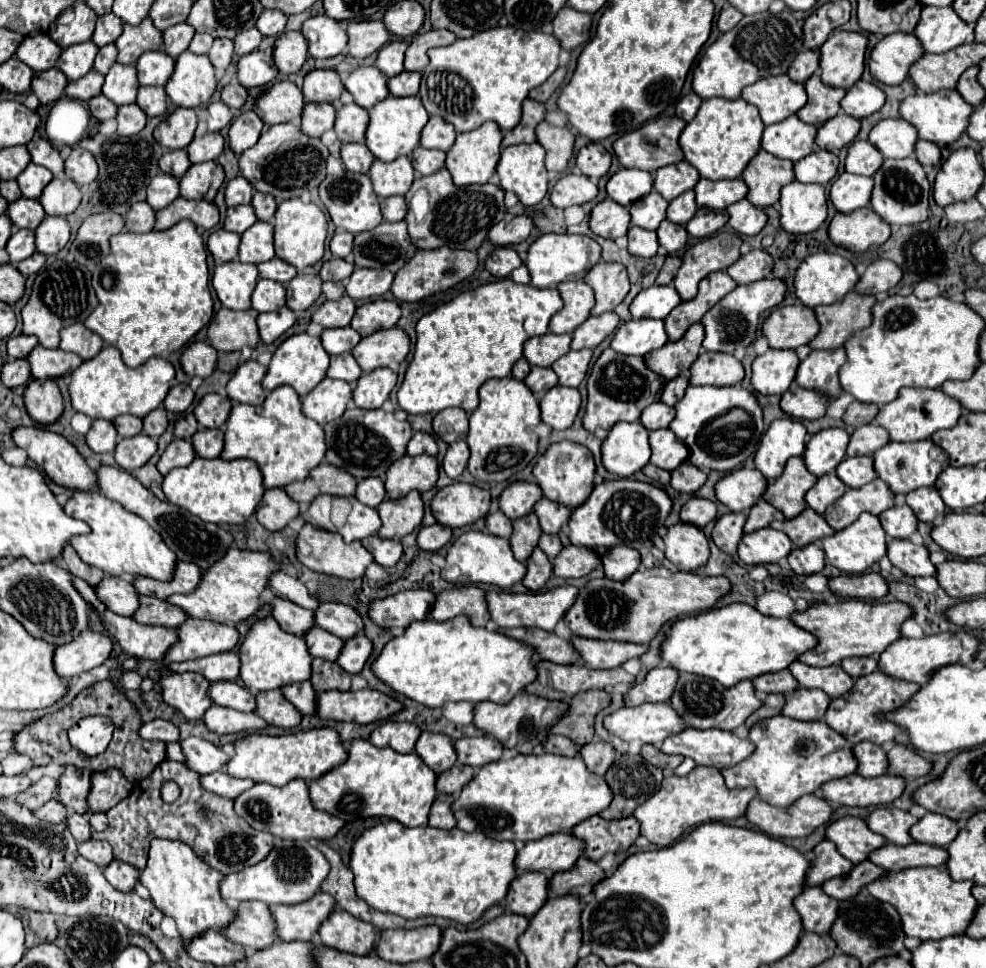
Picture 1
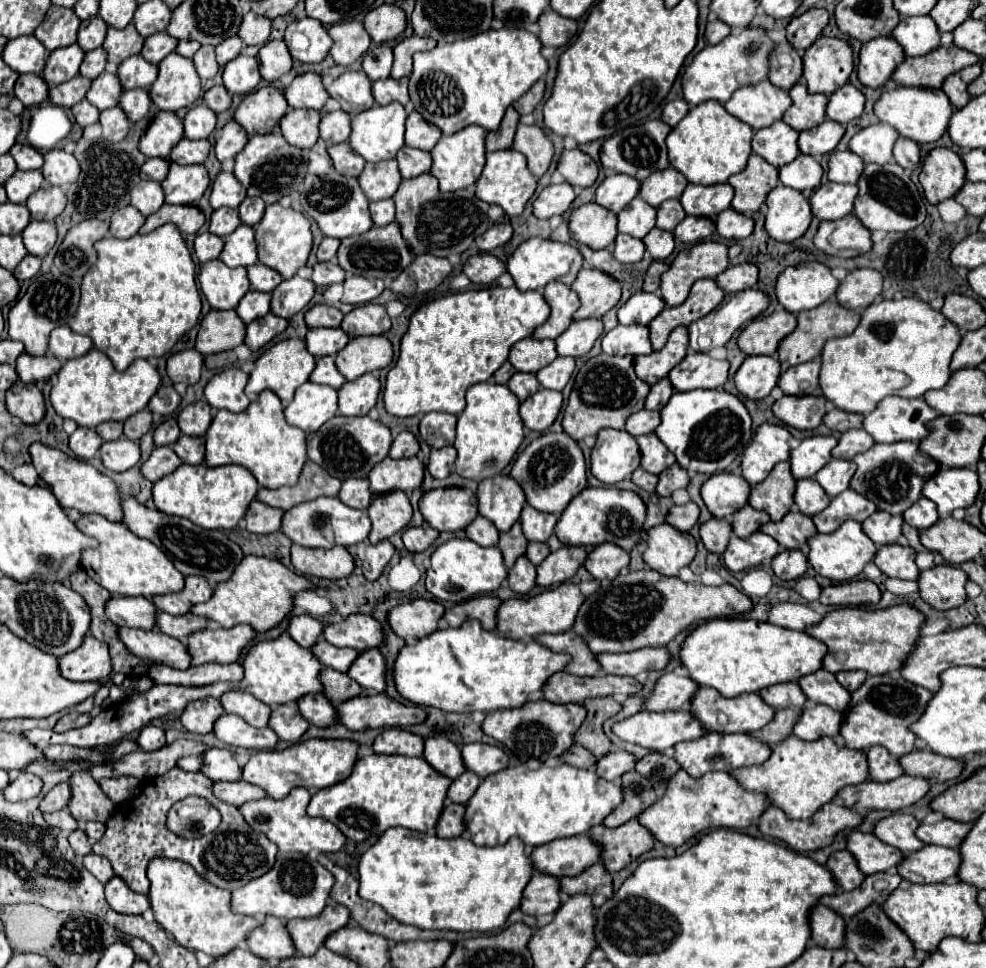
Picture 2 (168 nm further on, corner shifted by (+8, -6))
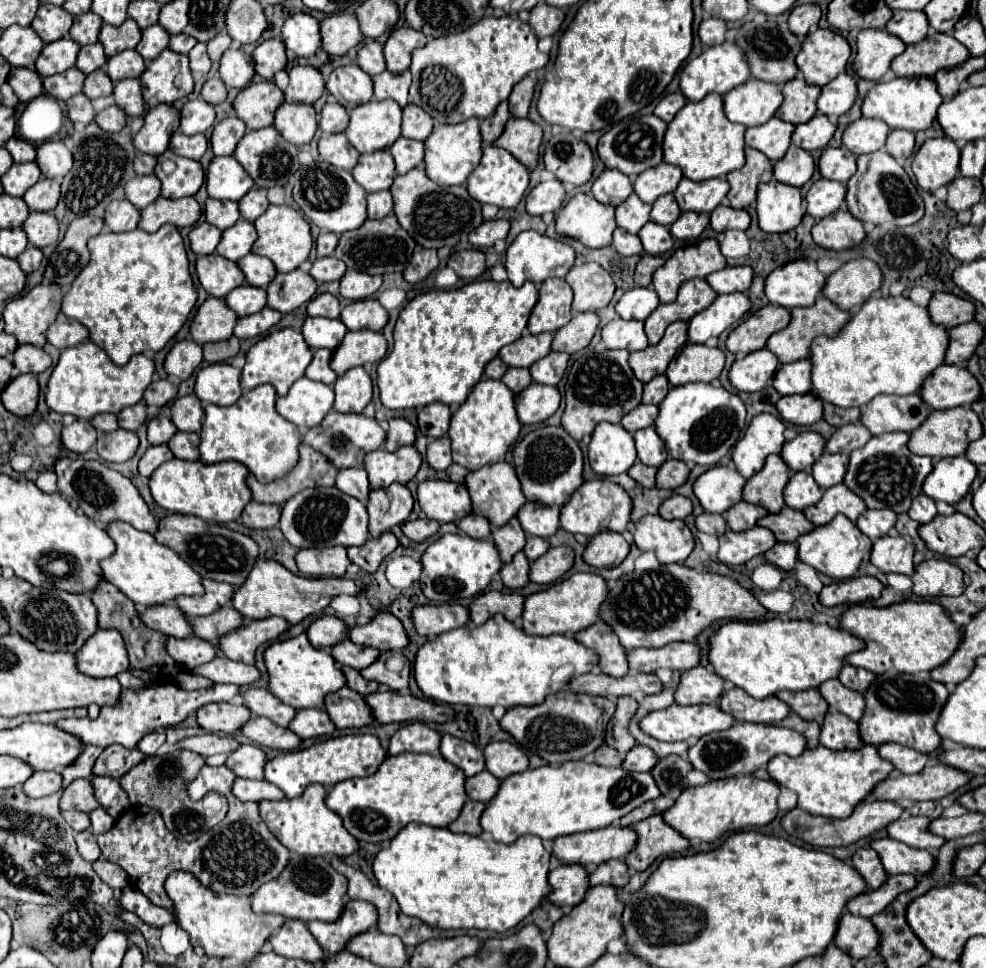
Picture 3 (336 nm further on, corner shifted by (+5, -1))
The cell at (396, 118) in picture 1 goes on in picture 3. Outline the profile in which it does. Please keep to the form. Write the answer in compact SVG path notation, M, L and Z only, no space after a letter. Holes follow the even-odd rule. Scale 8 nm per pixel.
M375 99L357 105L349 113L349 125L345 129L345 135L359 153L373 153L379 149L387 149L401 135L401 107L395 101L375 101Z

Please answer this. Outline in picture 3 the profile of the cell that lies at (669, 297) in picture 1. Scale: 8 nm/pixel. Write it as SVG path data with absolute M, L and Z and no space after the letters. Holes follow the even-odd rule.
M635 287L625 291L623 297L617 301L615 309L623 319L639 319L645 321L659 305L659 297L651 287Z

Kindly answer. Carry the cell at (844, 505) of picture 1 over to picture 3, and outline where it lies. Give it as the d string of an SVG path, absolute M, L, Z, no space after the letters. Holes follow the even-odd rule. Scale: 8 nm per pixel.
M843 483L829 487L823 491L823 497L819 503L807 507L803 513L809 517L813 525L827 525L837 513L847 515L851 521L857 521L857 517L865 511L865 503L861 497L857 497L853 491L849 491Z

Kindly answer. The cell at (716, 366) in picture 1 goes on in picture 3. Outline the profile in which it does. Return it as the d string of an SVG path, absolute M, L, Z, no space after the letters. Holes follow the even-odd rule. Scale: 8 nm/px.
M685 343L681 353L669 363L665 375L673 387L691 381L709 383L719 377L725 365L725 355L721 349L711 349L707 345Z

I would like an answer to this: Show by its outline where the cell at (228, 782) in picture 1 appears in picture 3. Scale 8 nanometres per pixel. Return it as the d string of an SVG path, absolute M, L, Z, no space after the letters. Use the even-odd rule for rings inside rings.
M237 779L233 785L233 795L241 801L263 801L273 799L281 801L285 799L285 793L281 789L273 787L269 781L251 781L251 779Z

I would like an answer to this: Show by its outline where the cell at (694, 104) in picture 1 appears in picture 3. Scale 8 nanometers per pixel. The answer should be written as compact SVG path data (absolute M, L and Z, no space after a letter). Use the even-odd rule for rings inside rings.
M671 93L671 95L665 95L665 97L659 101L659 105L655 107L653 113L655 113L659 119L663 119L665 123L669 123L685 103L687 103L687 99L683 97L683 93Z

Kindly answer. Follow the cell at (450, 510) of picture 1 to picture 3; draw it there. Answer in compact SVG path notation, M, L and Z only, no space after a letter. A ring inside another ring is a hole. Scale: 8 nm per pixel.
M427 479L417 487L417 501L427 515L439 523L459 523L471 513L471 497L461 483Z

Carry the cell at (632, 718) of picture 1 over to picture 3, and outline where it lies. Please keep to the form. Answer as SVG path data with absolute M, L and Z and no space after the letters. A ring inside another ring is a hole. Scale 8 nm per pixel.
M671 705L643 717L641 729L659 741L697 743L703 735L729 729L733 723L735 719L719 705Z

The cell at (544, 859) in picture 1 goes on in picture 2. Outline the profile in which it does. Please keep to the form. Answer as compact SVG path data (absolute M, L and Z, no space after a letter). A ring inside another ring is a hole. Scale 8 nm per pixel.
M582 834L578 838L564 838L548 842L546 846L536 846L532 848L530 858L536 872L564 878L576 876L596 864L600 860L600 848Z

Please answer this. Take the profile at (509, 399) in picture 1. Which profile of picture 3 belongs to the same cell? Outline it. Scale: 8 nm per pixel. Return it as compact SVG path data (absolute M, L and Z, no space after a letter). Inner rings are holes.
M481 379L479 383L475 383L465 403L461 403L451 417L451 457L455 463L467 467L469 471L489 463L497 463L505 457L507 449L519 439L519 431L521 423L515 415L513 391L503 381Z

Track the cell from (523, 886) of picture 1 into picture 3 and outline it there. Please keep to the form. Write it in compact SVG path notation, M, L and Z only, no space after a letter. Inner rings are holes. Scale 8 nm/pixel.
M561 865L549 873L553 893L549 901L559 907L575 907L585 899L589 885L589 871L585 865Z

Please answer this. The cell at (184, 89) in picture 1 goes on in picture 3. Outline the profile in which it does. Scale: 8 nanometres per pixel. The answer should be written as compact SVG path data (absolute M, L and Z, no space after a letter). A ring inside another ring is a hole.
M165 49L141 75L145 103L173 103L193 91L187 55Z

